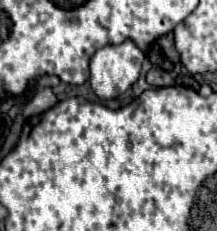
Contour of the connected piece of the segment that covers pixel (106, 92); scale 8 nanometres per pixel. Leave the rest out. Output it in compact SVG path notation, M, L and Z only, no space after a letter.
M132 43L106 45L90 59L90 87L98 99L116 99L132 83L136 82L142 69L144 53Z

